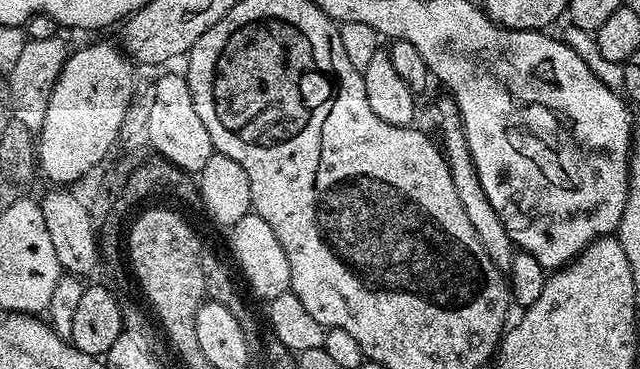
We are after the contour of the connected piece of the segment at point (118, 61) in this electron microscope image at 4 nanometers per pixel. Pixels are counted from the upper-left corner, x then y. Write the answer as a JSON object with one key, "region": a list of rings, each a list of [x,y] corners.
{"region":[[[91,43],[80,51],[72,50],[57,77],[45,121],[37,132],[37,167],[51,185],[71,185],[67,183],[89,174],[110,153],[123,131],[135,95],[136,68],[115,47],[111,43]]]}

